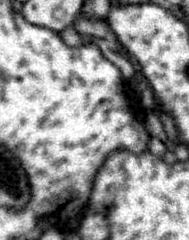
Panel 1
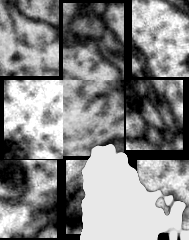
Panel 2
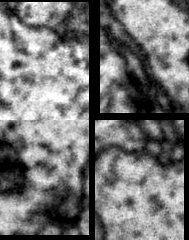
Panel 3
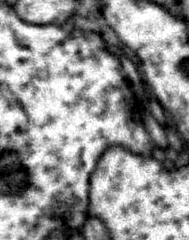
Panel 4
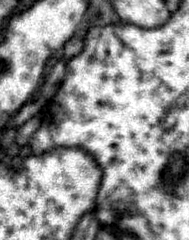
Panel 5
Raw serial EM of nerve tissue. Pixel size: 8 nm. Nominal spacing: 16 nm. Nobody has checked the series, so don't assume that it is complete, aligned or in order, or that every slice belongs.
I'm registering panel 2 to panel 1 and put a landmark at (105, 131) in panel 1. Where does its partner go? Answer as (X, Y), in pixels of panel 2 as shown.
(101, 125)

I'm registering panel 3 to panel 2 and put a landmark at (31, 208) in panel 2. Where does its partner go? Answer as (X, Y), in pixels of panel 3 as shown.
(32, 204)

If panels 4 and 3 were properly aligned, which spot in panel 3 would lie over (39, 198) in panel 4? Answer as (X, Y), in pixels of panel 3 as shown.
(33, 193)

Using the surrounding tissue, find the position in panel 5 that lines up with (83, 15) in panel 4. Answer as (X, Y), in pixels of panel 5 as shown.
(103, 11)

